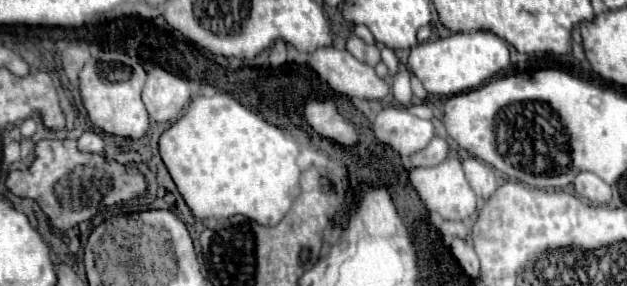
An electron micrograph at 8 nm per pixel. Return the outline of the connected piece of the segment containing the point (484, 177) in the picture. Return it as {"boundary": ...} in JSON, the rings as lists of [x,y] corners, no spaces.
{"boundary":[[[476,157],[464,159],[462,165],[464,165],[466,179],[468,179],[470,187],[474,189],[474,193],[480,199],[488,199],[496,191],[496,187],[498,187],[498,181],[496,181],[496,175],[494,175],[492,167],[486,165],[484,161],[476,159]]]}

